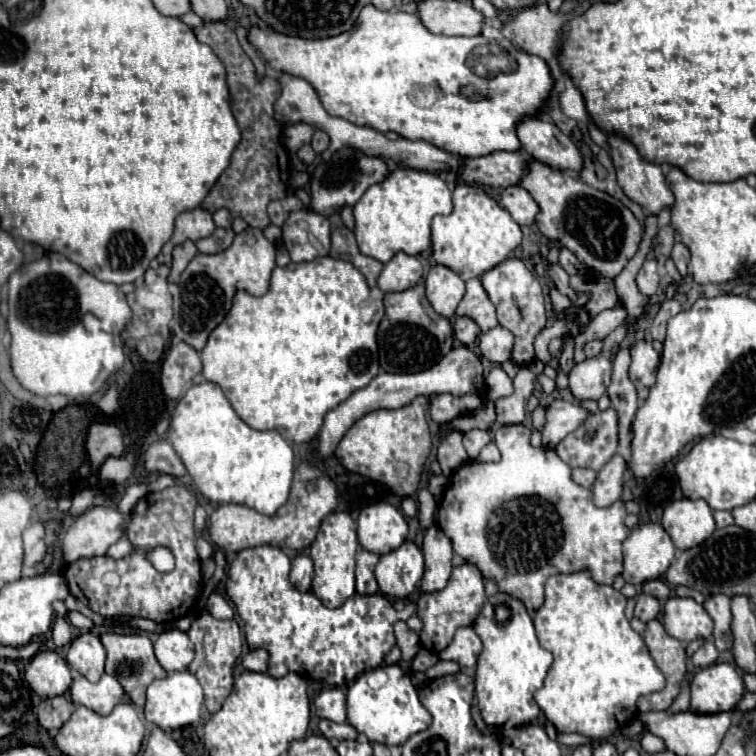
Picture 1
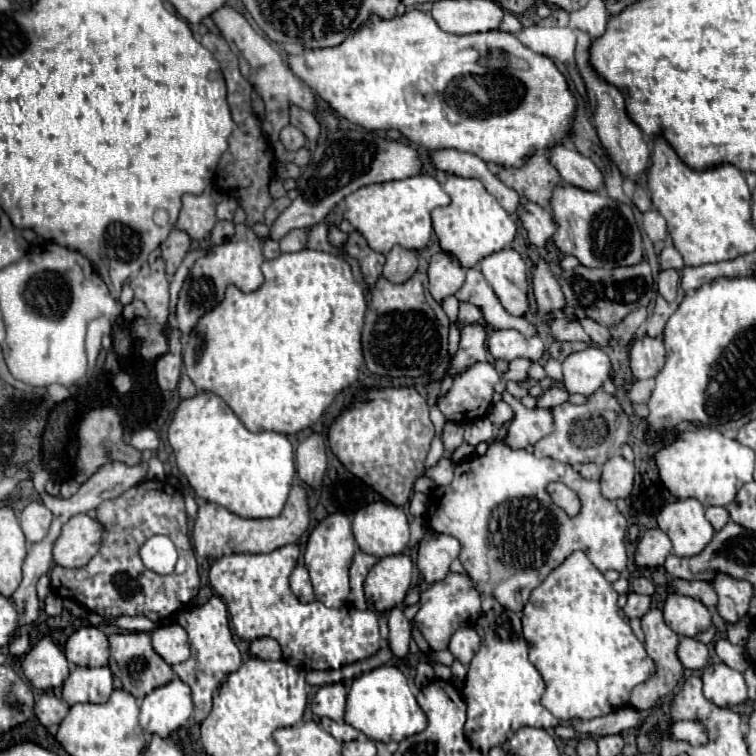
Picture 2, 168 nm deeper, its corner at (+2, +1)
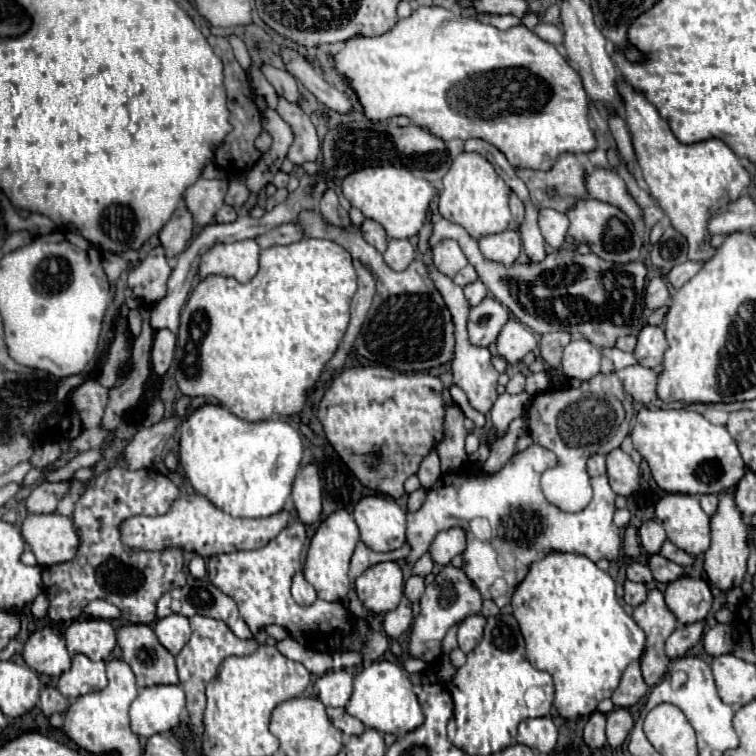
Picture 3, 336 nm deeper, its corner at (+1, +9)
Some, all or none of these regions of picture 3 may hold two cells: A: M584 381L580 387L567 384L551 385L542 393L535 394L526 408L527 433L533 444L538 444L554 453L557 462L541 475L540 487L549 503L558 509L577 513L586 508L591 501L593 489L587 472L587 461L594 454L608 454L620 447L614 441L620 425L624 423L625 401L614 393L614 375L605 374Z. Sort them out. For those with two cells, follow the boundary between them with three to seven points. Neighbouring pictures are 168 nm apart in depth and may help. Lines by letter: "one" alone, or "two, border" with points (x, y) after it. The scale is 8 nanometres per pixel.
A: one

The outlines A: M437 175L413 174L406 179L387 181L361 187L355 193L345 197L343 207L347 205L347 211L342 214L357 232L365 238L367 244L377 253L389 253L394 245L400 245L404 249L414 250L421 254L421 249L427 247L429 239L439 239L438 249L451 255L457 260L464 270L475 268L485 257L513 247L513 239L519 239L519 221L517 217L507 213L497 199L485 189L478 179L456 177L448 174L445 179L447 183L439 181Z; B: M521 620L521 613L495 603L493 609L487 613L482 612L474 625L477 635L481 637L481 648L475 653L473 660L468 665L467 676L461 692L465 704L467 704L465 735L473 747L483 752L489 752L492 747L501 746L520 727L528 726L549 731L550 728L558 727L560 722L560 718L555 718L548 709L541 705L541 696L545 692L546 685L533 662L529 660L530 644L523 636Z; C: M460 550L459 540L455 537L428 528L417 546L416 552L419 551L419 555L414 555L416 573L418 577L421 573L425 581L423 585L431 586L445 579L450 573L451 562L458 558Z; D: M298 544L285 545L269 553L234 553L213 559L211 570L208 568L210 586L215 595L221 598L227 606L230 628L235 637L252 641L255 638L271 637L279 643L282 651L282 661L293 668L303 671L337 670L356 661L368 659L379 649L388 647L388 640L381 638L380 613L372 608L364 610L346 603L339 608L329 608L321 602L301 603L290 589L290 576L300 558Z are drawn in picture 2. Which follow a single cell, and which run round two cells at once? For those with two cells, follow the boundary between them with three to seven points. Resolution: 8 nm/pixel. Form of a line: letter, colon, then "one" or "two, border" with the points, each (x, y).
A: two, border (442, 183), (442, 189), (450, 201), (444, 206), (438, 206), (430, 214), (434, 238)
B: one
C: one
D: one

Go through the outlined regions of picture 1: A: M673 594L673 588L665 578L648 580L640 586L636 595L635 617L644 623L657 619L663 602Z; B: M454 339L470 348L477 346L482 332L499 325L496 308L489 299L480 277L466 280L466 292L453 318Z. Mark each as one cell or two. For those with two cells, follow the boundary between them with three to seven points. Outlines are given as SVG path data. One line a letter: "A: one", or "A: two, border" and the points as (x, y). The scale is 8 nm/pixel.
A: two, border (640, 590), (642, 593), (653, 595), (662, 602)
B: two, border (455, 316), (467, 315), (482, 331)

